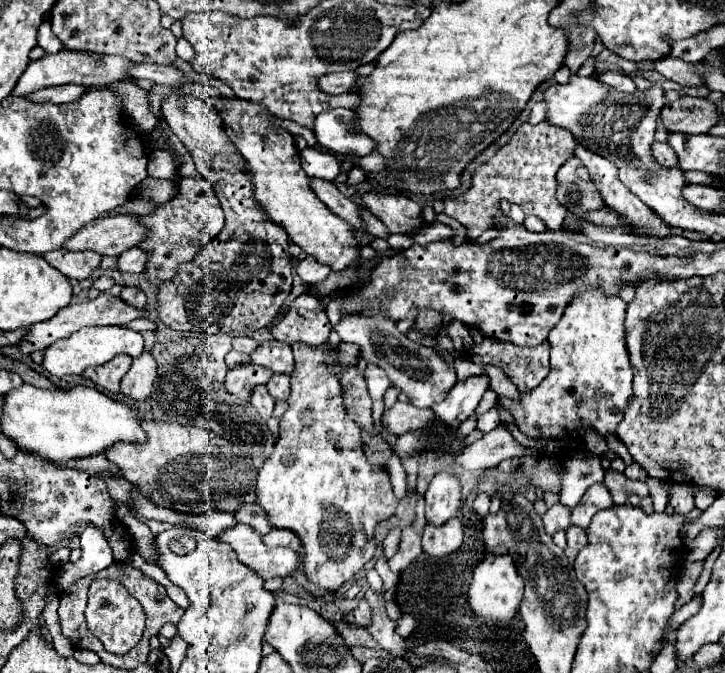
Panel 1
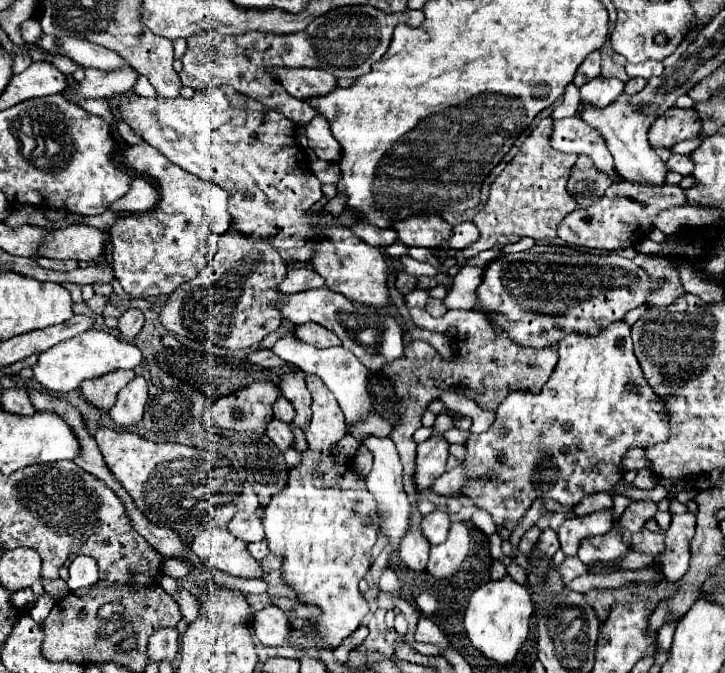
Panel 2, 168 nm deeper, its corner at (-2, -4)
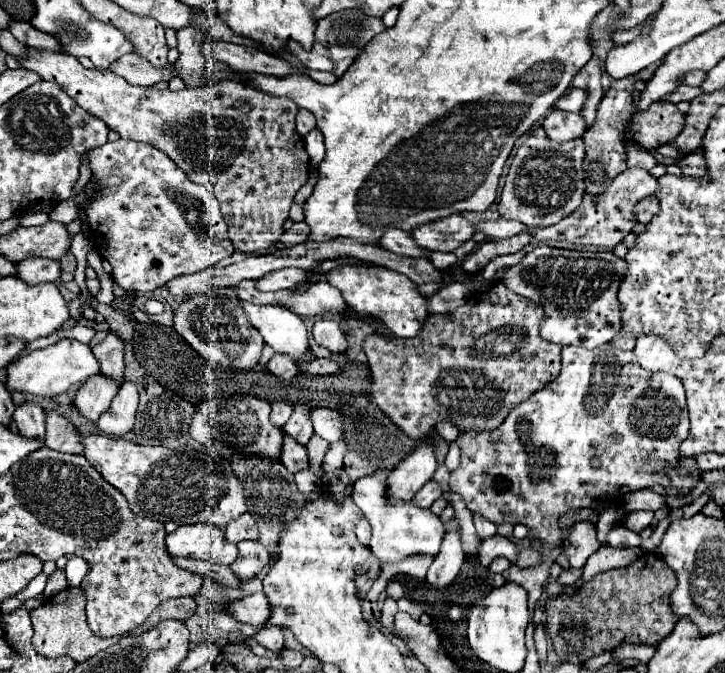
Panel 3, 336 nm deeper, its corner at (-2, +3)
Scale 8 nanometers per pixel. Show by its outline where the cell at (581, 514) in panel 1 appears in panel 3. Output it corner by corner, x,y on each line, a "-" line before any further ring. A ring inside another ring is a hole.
589,521
575,523
569,529
569,535
563,543
563,549
565,549
565,555
567,555
571,567
583,567
585,561
589,559
589,555
595,553
599,547
601,547
601,543
597,541
597,529

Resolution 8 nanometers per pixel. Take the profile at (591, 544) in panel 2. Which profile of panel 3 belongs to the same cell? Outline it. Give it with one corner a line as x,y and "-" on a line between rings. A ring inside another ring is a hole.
613,527
607,535
607,545
609,547
639,547
641,535
625,527

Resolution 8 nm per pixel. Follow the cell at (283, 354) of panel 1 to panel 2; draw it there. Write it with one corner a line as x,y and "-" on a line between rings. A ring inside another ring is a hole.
295,370
293,374
287,374
281,378
281,394
293,404
295,408
295,418
293,426
297,428
307,428
311,420
311,394
305,386
305,372

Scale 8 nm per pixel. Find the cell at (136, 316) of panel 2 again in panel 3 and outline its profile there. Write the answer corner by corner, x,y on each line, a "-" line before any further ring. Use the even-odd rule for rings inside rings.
109,331
107,337
99,345
95,345
95,357
99,357
99,361
103,361
103,369
101,369
103,375
109,375
115,379
123,377
125,343
115,331

